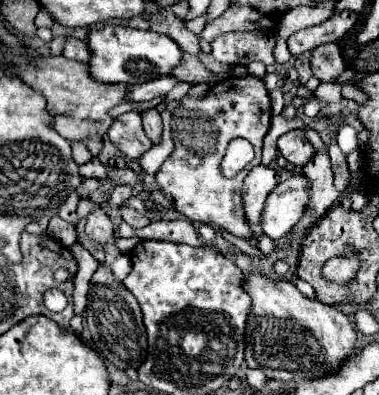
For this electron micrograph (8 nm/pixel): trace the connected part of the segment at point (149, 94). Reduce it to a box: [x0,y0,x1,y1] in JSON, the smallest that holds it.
[129,77,179,103]

